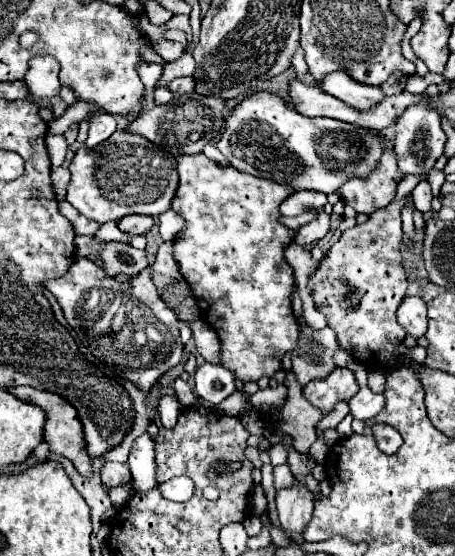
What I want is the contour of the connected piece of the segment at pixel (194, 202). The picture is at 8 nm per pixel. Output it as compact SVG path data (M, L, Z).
M204 153L178 155L178 189L172 199L172 211L184 219L184 227L174 237L174 259L188 281L202 319L216 331L220 339L220 363L234 371L242 383L258 381L260 377L272 377L282 369L282 357L290 353L298 343L300 327L292 313L290 301L294 293L292 267L284 257L284 247L294 241L296 231L284 227L280 219L280 205L294 189L270 179L260 179L242 173L230 165L220 165L208 159Z

